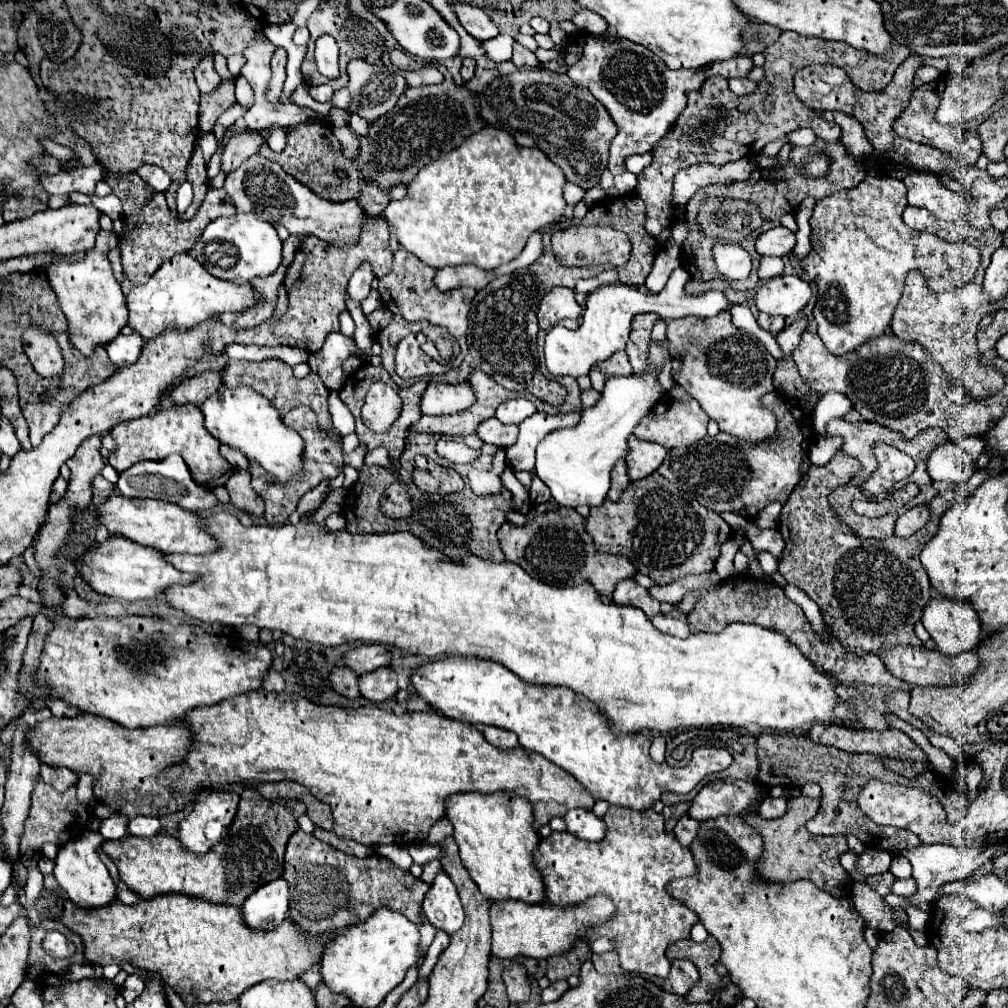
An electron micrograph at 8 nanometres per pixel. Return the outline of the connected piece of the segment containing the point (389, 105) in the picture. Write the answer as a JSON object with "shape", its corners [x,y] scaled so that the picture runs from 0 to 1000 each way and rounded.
{"shape":[[[351,59],[345,63],[345,90],[347,90],[347,108],[329,108],[327,110],[327,118],[333,126],[337,124],[345,124],[347,122],[347,112],[355,112],[359,118],[363,118],[365,122],[375,120],[379,114],[383,114],[387,108],[391,108],[391,104],[395,102],[395,96],[401,92],[403,88],[403,80],[397,72],[365,72],[365,66],[355,64],[355,61],[359,59]]]}

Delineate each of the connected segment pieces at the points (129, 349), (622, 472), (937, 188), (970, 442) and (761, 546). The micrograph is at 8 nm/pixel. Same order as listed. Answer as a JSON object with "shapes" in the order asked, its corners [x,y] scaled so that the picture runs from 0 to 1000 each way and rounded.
{"shapes":[[[[131,330],[127,334],[117,332],[113,338],[109,338],[105,342],[105,348],[107,348],[107,354],[111,360],[115,360],[117,364],[125,364],[125,362],[131,362],[133,358],[137,358],[141,344],[143,344],[143,336],[137,330]]],[[[613,457],[613,461],[609,461],[609,469],[605,469],[605,489],[603,489],[603,495],[611,497],[617,487],[623,483],[625,475],[623,475],[623,469],[621,469],[621,461],[619,457]]],[[[905,172],[905,174],[897,176],[897,182],[901,186],[901,203],[907,203],[907,205],[917,203],[919,207],[925,207],[925,211],[929,215],[933,215],[933,217],[940,215],[942,217],[942,213],[935,211],[935,193],[942,193],[942,191],[935,191],[935,189],[940,189],[940,188],[937,188],[929,180],[929,174]]],[[[958,434],[956,438],[952,438],[954,445],[960,447],[966,456],[976,447],[976,436],[974,434]]],[[[718,508],[715,510],[715,513],[728,527],[737,526],[739,528],[750,549],[752,547],[762,547],[770,555],[776,553],[778,535],[776,535],[772,525],[754,525],[747,517],[736,515],[734,511],[726,508]]]]}

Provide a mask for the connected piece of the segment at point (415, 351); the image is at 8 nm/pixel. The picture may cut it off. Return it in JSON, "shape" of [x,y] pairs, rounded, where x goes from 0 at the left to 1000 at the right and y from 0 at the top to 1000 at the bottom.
{"shape":[[[405,332],[395,340],[393,346],[393,372],[397,376],[415,376],[415,374],[425,374],[425,372],[437,372],[444,368],[444,362],[437,362],[429,358],[417,342],[423,336],[419,332]]]}

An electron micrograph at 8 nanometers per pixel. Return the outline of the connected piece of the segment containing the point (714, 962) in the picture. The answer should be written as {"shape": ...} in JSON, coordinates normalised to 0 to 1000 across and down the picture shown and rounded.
{"shape":[[[702,928],[698,936],[690,936],[687,932],[673,934],[663,939],[663,951],[685,951],[694,965],[692,975],[681,987],[683,995],[696,995],[704,993],[708,985],[714,985],[720,975],[724,975],[720,959],[714,955],[714,938],[712,934]]]}

